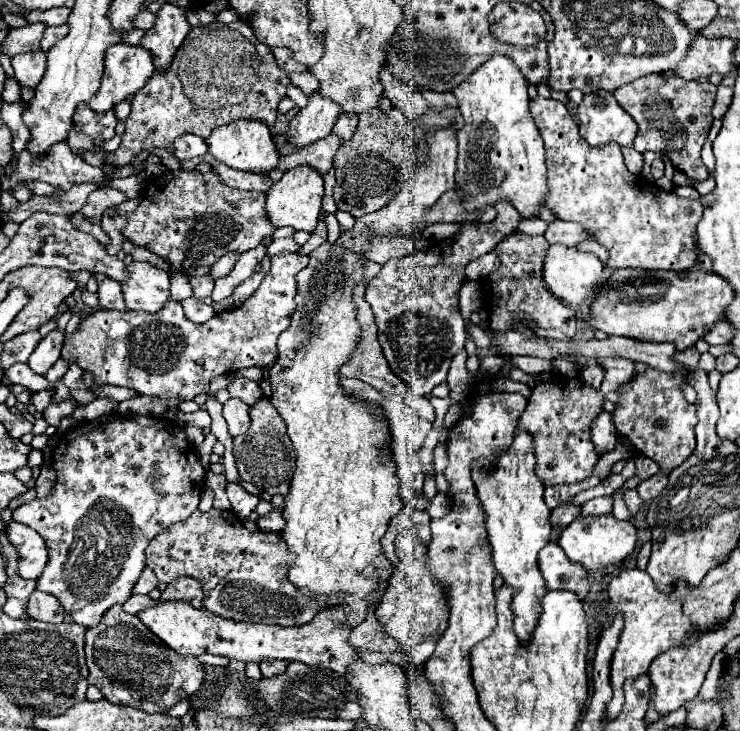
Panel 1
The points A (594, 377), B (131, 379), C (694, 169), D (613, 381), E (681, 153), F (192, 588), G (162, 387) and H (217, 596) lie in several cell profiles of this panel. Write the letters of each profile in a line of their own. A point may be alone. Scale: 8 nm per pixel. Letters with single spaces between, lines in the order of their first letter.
A
B G
C E
D
F
H

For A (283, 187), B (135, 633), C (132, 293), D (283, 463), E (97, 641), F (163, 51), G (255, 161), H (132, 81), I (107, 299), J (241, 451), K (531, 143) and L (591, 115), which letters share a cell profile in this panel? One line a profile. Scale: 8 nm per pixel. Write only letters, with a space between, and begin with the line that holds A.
A
B E
C
D J
F
G
H
I
K
L

